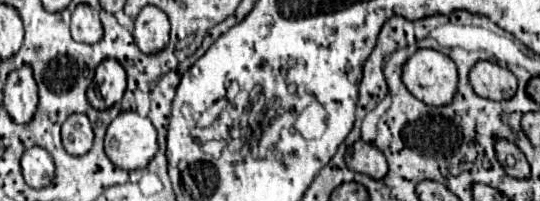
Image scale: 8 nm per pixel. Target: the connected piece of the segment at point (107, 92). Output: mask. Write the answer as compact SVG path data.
M104 59L96 67L94 81L88 87L88 101L96 109L110 109L126 91L126 71L116 59Z

